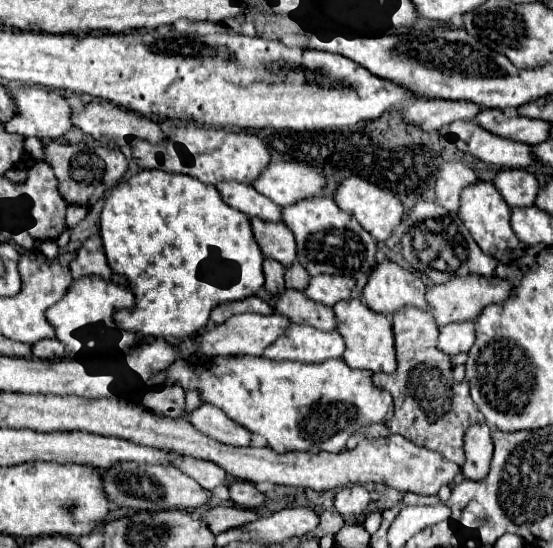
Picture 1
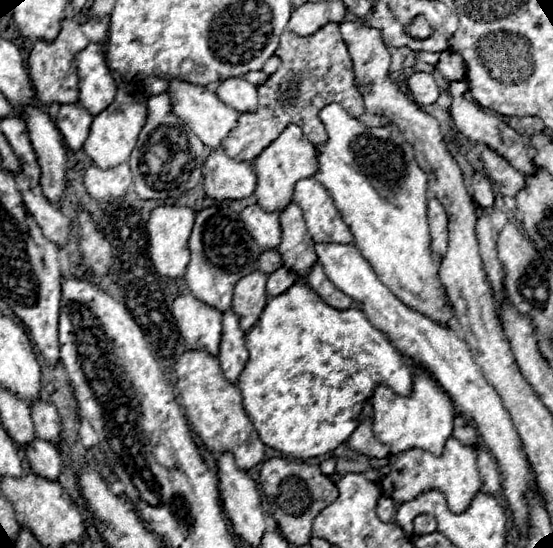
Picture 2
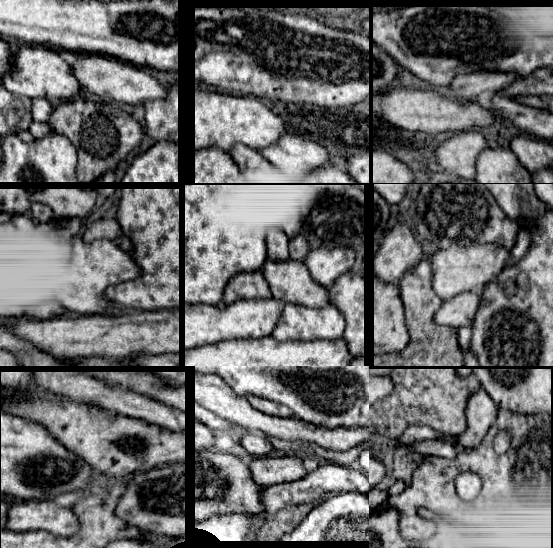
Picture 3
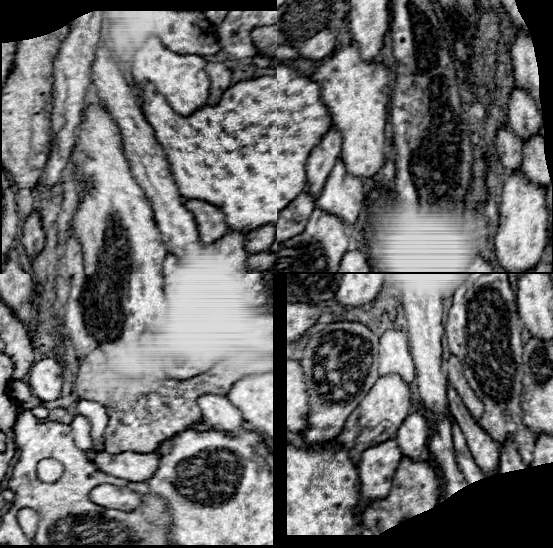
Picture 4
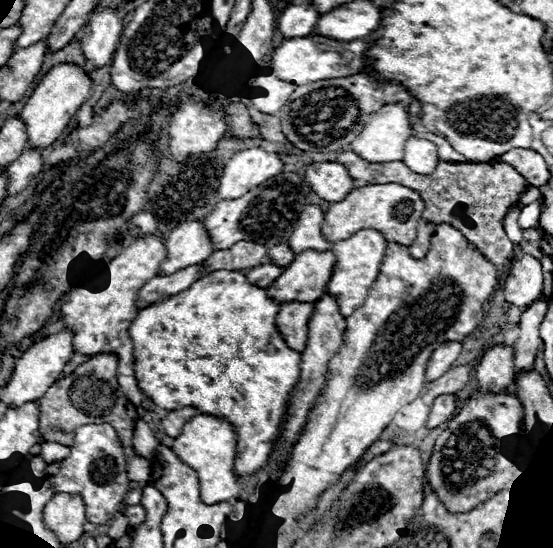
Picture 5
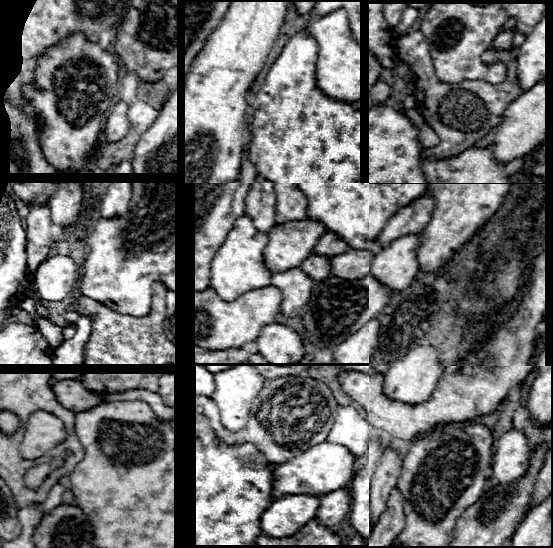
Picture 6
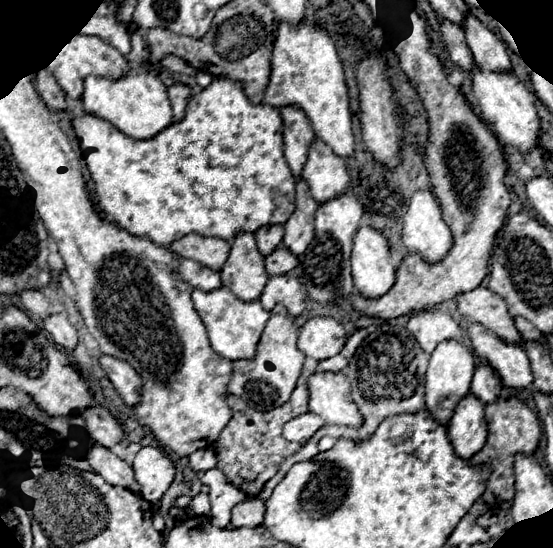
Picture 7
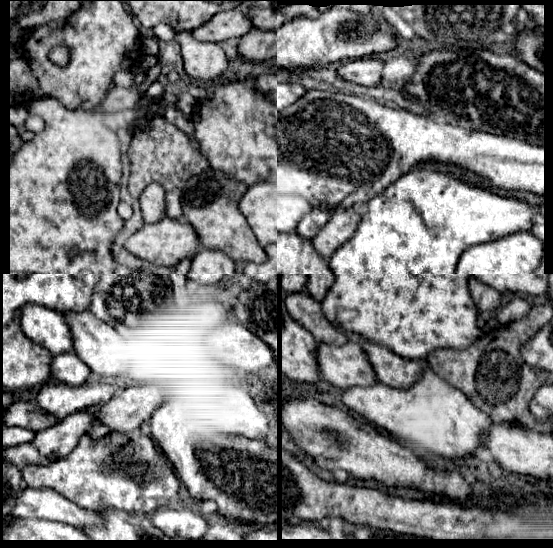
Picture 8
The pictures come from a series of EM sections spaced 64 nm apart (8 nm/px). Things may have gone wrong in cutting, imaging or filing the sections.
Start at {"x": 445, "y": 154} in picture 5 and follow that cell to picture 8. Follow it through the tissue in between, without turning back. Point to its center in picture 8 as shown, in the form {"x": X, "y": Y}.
{"x": 135, "y": 296}

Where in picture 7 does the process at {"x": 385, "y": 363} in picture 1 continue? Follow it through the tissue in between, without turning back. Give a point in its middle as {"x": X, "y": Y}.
{"x": 266, "y": 381}

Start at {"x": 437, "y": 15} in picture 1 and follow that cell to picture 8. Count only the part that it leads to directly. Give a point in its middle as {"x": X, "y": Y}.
{"x": 184, "y": 523}

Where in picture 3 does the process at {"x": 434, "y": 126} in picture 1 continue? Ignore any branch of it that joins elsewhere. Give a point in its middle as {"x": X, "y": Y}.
{"x": 467, "y": 87}

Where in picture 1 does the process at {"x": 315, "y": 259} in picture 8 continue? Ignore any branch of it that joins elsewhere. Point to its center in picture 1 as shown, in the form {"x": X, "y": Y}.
{"x": 293, "y": 304}

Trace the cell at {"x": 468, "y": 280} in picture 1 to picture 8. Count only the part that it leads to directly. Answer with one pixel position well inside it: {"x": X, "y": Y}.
{"x": 168, "y": 240}

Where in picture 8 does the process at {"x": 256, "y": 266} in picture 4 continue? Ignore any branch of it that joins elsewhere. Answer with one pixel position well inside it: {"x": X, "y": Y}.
{"x": 293, "y": 279}

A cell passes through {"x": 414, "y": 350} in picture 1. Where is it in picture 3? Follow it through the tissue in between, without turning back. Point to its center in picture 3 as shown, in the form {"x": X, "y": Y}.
{"x": 428, "y": 392}

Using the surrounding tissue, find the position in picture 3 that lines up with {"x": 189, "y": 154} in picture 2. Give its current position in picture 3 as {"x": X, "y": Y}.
{"x": 449, "y": 232}

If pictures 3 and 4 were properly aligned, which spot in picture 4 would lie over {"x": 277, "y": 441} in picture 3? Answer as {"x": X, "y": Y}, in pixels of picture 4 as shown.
{"x": 42, "y": 270}

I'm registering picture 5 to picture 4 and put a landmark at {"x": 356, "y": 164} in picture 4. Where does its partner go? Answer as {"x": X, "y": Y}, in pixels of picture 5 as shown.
{"x": 160, "y": 250}

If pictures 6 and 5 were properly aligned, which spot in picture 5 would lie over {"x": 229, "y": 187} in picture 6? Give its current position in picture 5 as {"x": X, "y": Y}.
{"x": 354, "y": 350}

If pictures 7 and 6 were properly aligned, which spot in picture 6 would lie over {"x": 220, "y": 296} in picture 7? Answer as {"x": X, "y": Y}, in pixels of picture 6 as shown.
{"x": 258, "y": 234}

